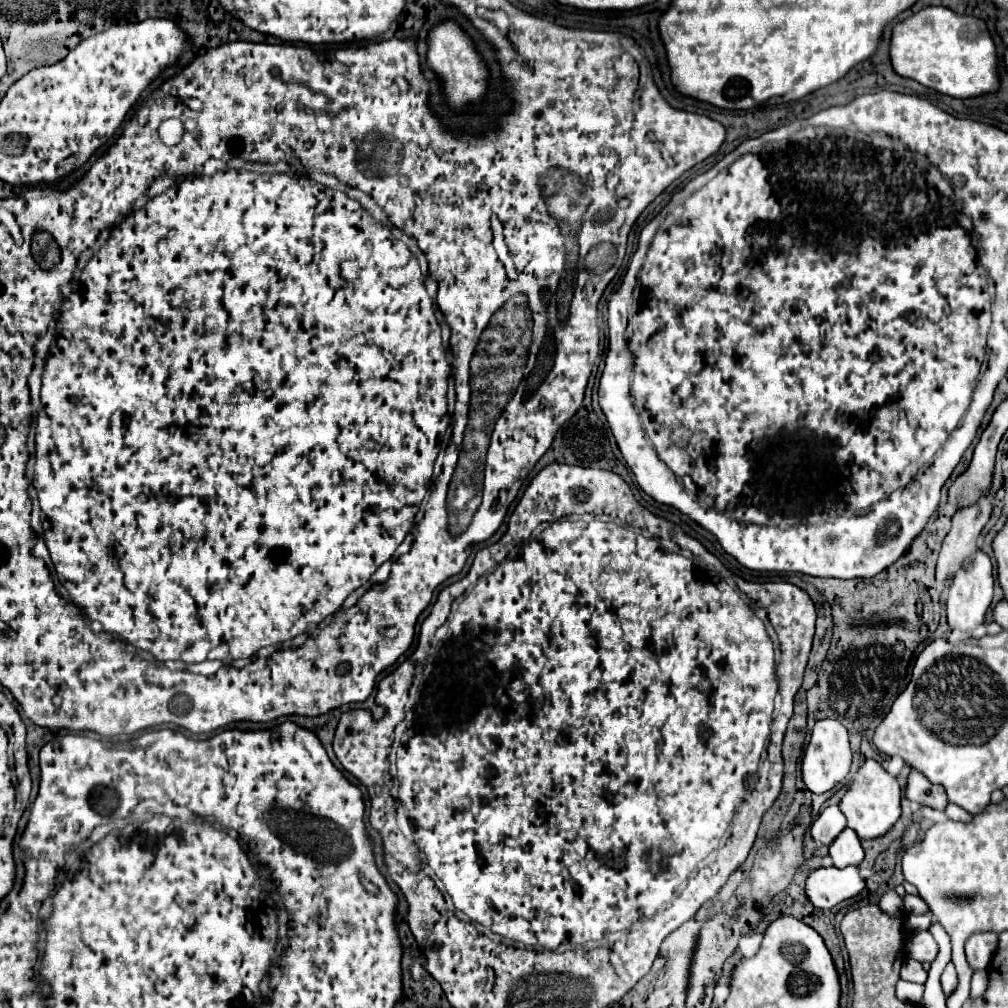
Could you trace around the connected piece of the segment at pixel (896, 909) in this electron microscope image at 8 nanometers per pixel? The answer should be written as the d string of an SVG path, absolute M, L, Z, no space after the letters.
M887 890L879 900L879 908L887 914L901 914L903 912L903 900L895 890Z

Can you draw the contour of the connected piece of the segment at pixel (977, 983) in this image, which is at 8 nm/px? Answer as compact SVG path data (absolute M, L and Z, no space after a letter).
M977 970L971 980L971 998L975 1000L983 996L985 990L987 990L987 970Z

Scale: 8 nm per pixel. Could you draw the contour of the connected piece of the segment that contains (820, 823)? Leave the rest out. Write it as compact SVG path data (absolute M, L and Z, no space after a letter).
M829 806L811 824L811 838L817 846L829 846L831 840L835 840L835 836L839 836L839 832L845 828L847 820L843 812L839 812L839 806Z

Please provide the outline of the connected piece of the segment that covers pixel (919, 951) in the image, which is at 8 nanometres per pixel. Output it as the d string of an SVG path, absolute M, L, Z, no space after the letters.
M929 932L925 934L915 934L913 938L907 940L907 958L913 958L917 962L933 962L937 956L937 942Z

